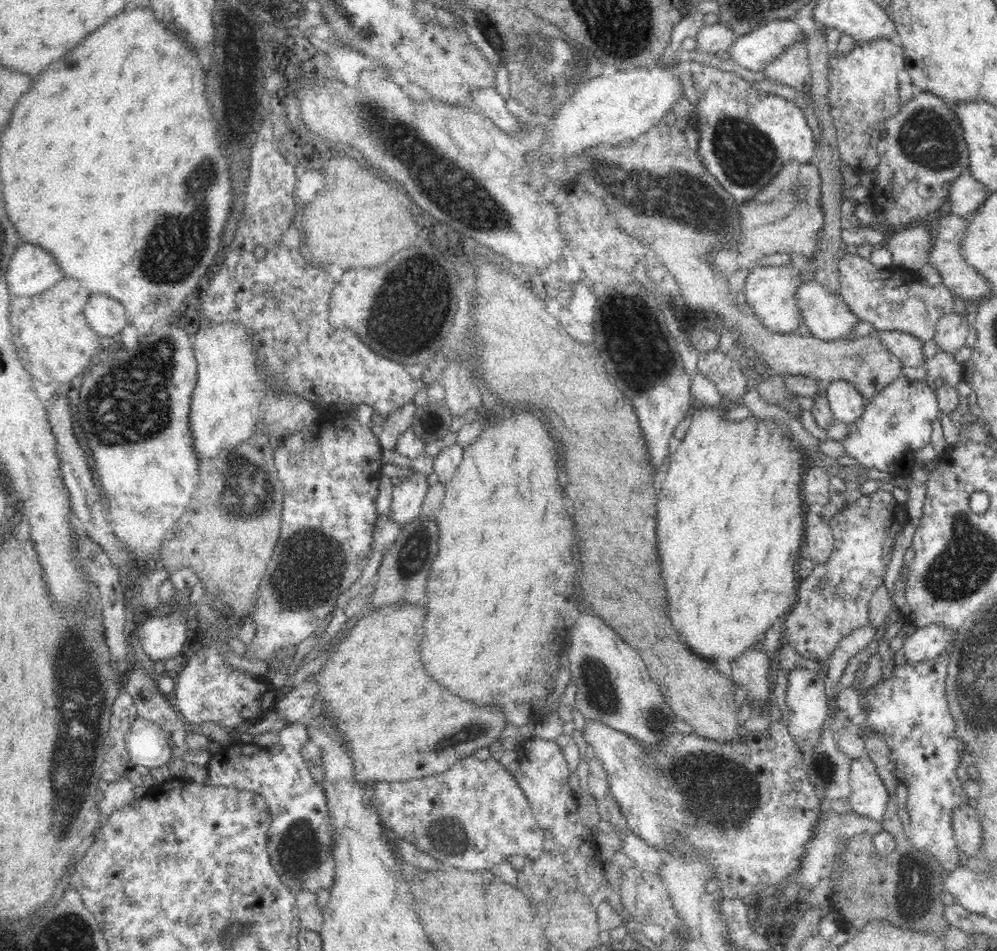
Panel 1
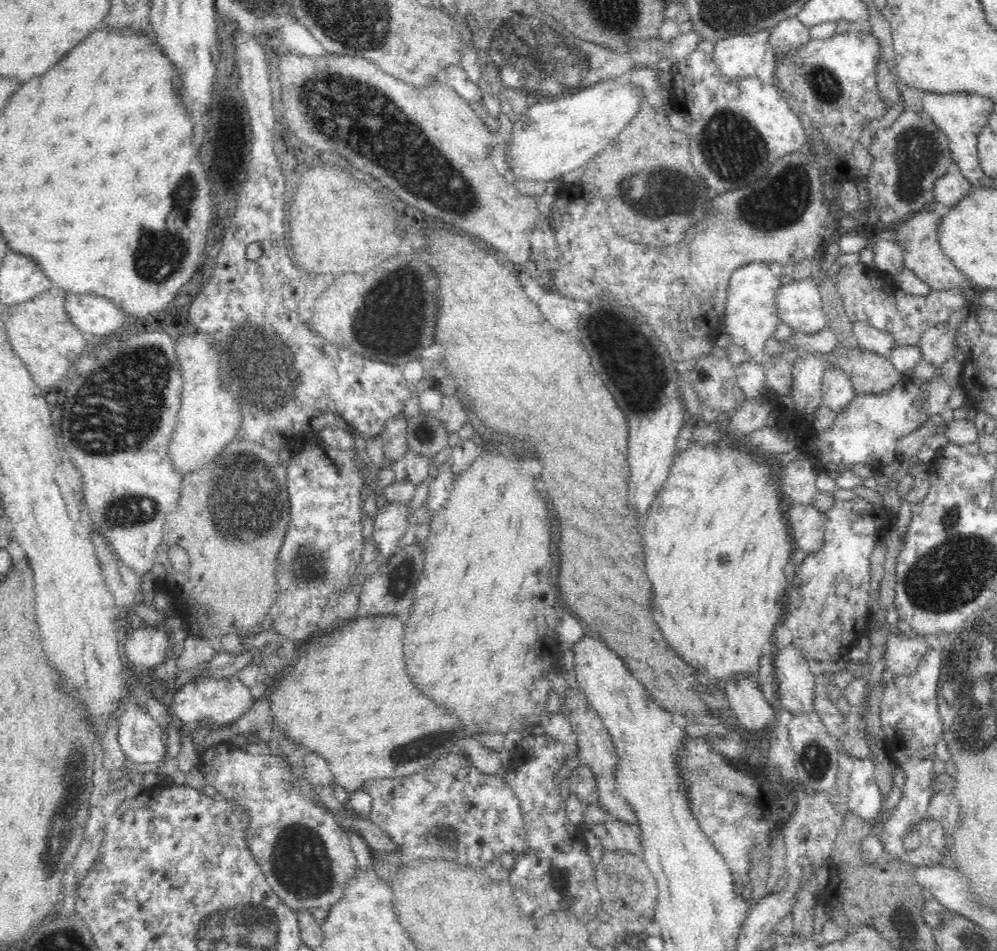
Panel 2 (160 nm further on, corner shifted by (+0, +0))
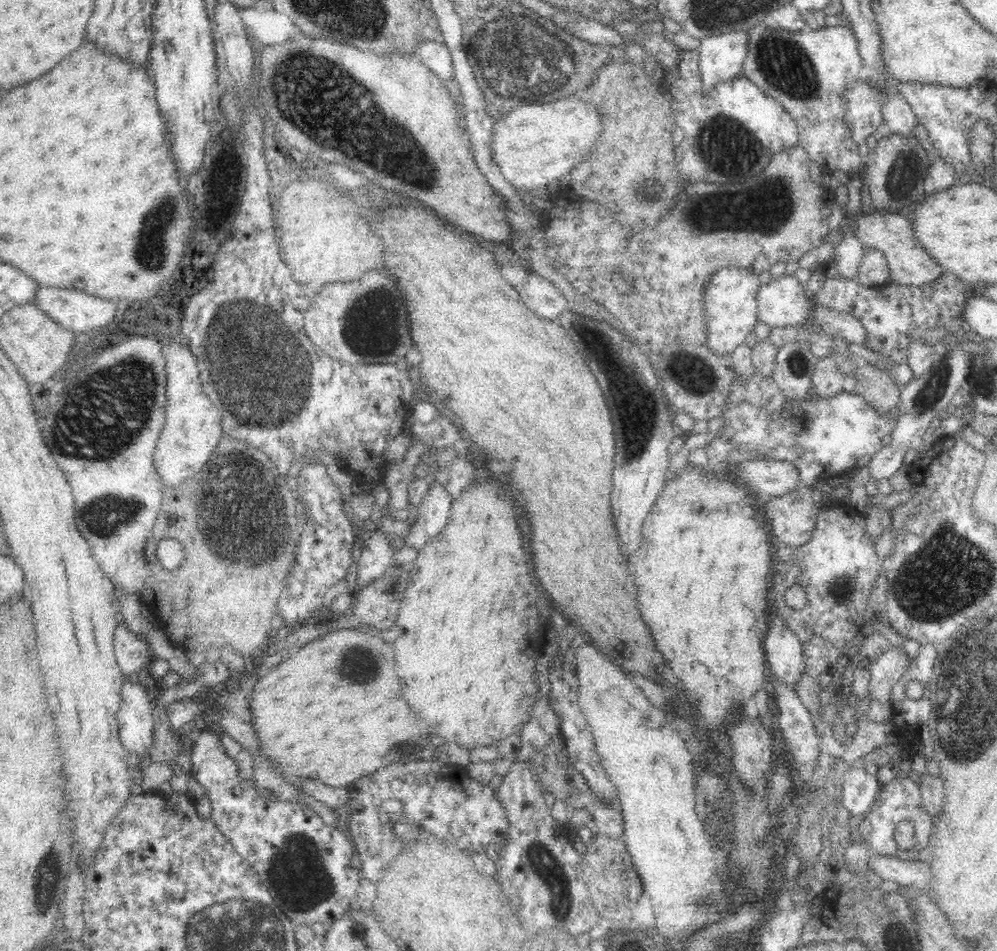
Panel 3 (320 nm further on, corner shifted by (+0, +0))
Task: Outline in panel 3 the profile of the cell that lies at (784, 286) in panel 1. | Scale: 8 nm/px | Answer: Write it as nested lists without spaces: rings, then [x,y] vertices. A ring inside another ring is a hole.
[[[722,268],[710,276],[706,292],[704,292],[703,320],[707,330],[706,346],[720,355],[730,355],[737,346],[744,345],[746,336],[754,332],[758,324],[757,296],[760,279],[754,272],[736,268]]]

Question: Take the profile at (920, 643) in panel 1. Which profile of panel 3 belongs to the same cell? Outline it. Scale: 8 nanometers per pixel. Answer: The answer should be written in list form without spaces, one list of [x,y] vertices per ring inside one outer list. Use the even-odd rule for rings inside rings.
[[[890,645],[888,651],[881,654],[869,666],[871,679],[868,685],[868,694],[871,701],[880,701],[892,708],[892,688],[901,676],[909,669],[908,657],[904,649],[896,649]]]

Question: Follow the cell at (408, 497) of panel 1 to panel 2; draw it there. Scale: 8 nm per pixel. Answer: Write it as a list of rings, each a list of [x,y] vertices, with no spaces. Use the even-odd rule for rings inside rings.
[[[387,503],[373,521],[373,531],[370,535],[374,540],[378,557],[375,560],[380,565],[387,564],[394,556],[401,538],[409,528],[409,503]]]

